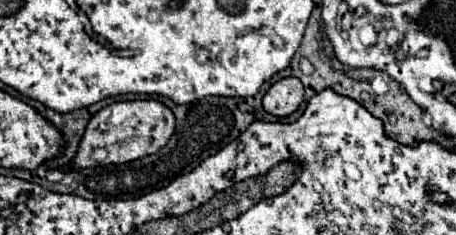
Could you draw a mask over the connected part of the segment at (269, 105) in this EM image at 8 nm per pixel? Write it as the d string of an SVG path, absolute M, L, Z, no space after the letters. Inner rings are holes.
M286 77L276 81L264 95L264 111L276 117L292 115L304 101L304 85L298 77Z

